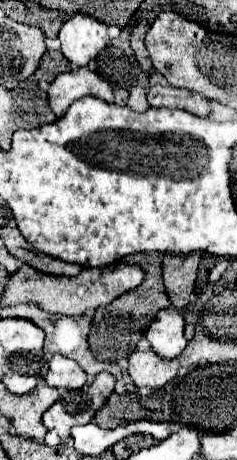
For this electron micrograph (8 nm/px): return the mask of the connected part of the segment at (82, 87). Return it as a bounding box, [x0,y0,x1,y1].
[48,67,114,117]

